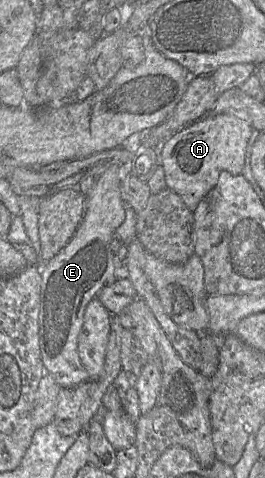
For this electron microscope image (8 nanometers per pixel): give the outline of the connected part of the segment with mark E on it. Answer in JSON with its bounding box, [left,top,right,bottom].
[38,165,125,388]

